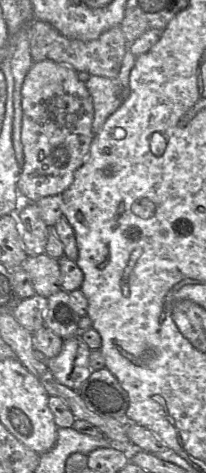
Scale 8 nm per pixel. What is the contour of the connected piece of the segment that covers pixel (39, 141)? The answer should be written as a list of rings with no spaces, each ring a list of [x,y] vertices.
[[[51,60],[33,62],[24,79],[21,93],[22,93],[21,103],[23,111],[21,141],[23,144],[24,165],[21,168],[21,173],[17,182],[17,188],[25,196],[27,196],[33,203],[36,203],[41,198],[62,194],[72,184],[76,170],[84,163],[89,154],[90,146],[94,137],[94,134],[92,132],[94,107],[92,97],[85,83],[79,79],[78,72],[68,65],[57,63]]]

